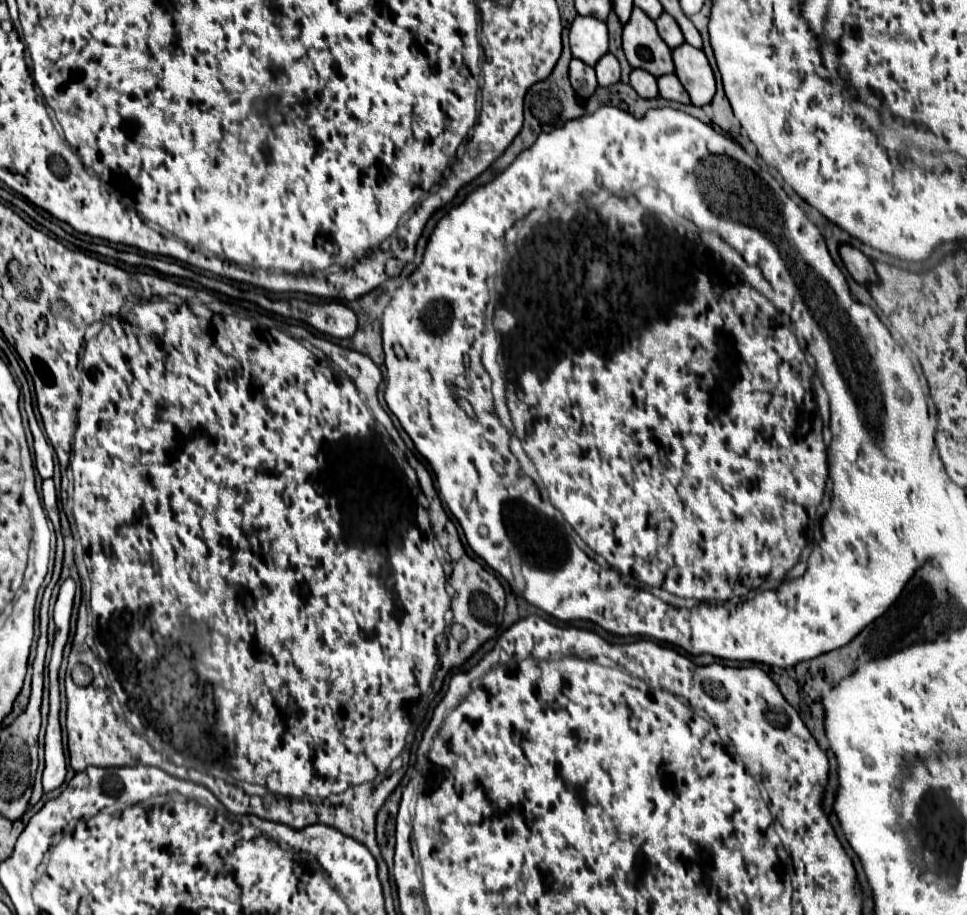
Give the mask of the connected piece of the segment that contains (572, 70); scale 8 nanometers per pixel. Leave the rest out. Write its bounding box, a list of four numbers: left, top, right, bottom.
[569,59,597,99]

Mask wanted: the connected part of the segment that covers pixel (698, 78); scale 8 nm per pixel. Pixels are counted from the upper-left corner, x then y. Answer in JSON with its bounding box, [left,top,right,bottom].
[673,43,715,107]

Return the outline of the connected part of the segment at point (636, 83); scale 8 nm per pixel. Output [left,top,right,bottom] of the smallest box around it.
[631,69,659,99]

